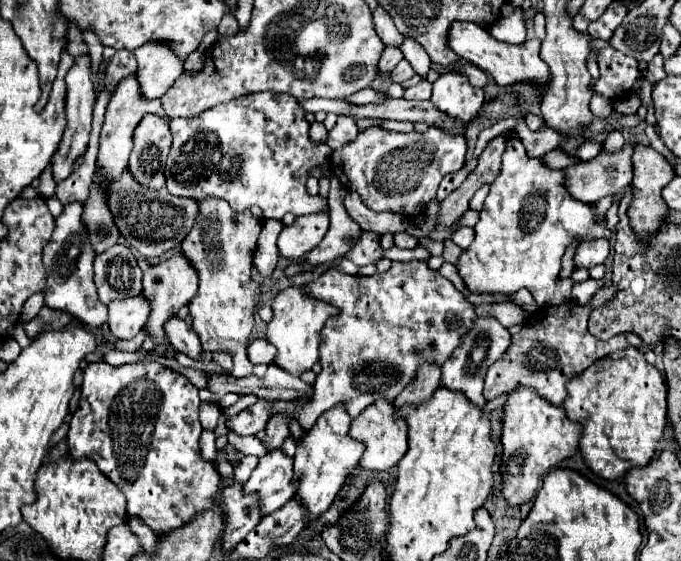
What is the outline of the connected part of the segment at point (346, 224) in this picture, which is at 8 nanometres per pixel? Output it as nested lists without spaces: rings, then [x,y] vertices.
[[[330,183],[330,193],[328,193],[328,205],[330,205],[330,227],[320,245],[316,249],[308,251],[302,257],[302,265],[320,265],[330,259],[342,259],[360,239],[362,229],[360,225],[350,219],[346,213],[344,205],[338,199],[338,185]]]

